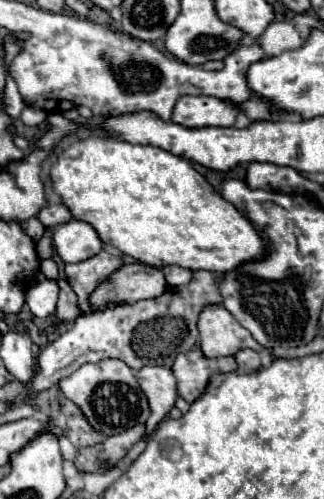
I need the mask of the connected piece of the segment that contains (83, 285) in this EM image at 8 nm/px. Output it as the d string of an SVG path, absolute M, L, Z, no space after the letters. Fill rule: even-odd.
M101 250L99 254L95 254L89 260L65 266L67 282L73 286L75 294L79 296L79 306L81 306L83 314L93 312L89 308L89 304L87 304L87 298L93 292L93 288L97 288L97 284L103 282L121 264L123 264L123 260L121 260L121 256L117 252Z

